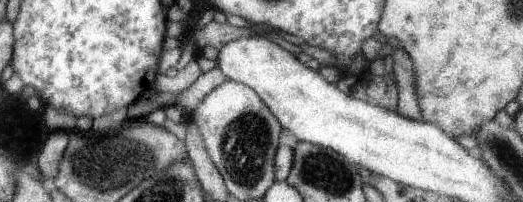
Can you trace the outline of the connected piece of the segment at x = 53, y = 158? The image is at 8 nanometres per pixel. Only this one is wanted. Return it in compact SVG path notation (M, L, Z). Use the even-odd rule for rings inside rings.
M72 129L53 131L43 146L38 160L38 168L50 186L55 185L56 179L61 173L61 164L71 144L72 132Z

